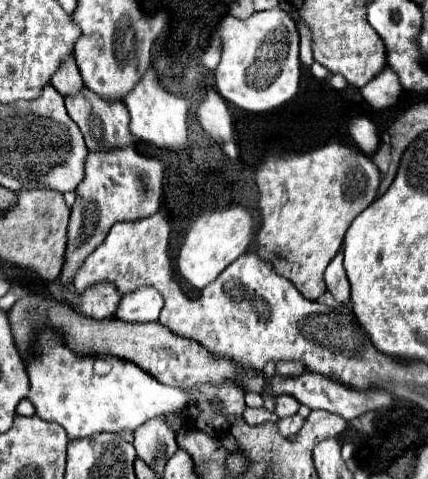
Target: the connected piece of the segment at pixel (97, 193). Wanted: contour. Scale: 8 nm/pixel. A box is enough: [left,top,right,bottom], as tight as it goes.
[61,143,163,285]

